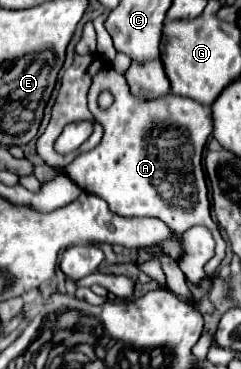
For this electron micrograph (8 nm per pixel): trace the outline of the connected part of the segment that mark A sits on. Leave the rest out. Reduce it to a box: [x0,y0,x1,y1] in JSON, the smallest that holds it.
[65,68,225,274]

